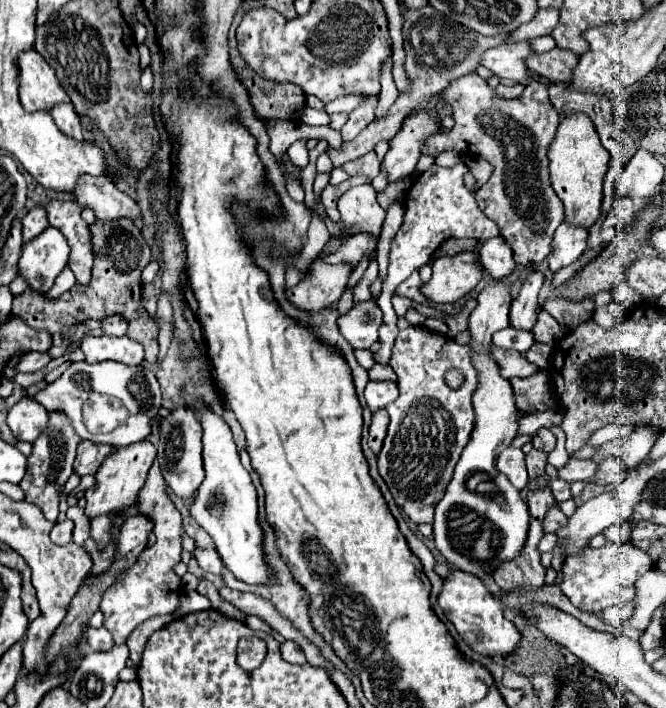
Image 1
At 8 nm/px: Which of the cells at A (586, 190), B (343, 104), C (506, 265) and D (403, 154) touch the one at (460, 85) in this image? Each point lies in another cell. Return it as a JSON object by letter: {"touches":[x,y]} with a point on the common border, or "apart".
{"A":{"touches":[549,172]},"B":"apart","C":{"touches":[509,248]},"D":{"touches":[426,138]}}

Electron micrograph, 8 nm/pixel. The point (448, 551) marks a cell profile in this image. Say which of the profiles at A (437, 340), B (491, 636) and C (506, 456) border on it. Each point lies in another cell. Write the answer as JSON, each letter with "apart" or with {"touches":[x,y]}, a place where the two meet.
{"A":{"touches":[470,434]},"B":{"touches":[464,571]},"C":{"touches":[504,474]}}

